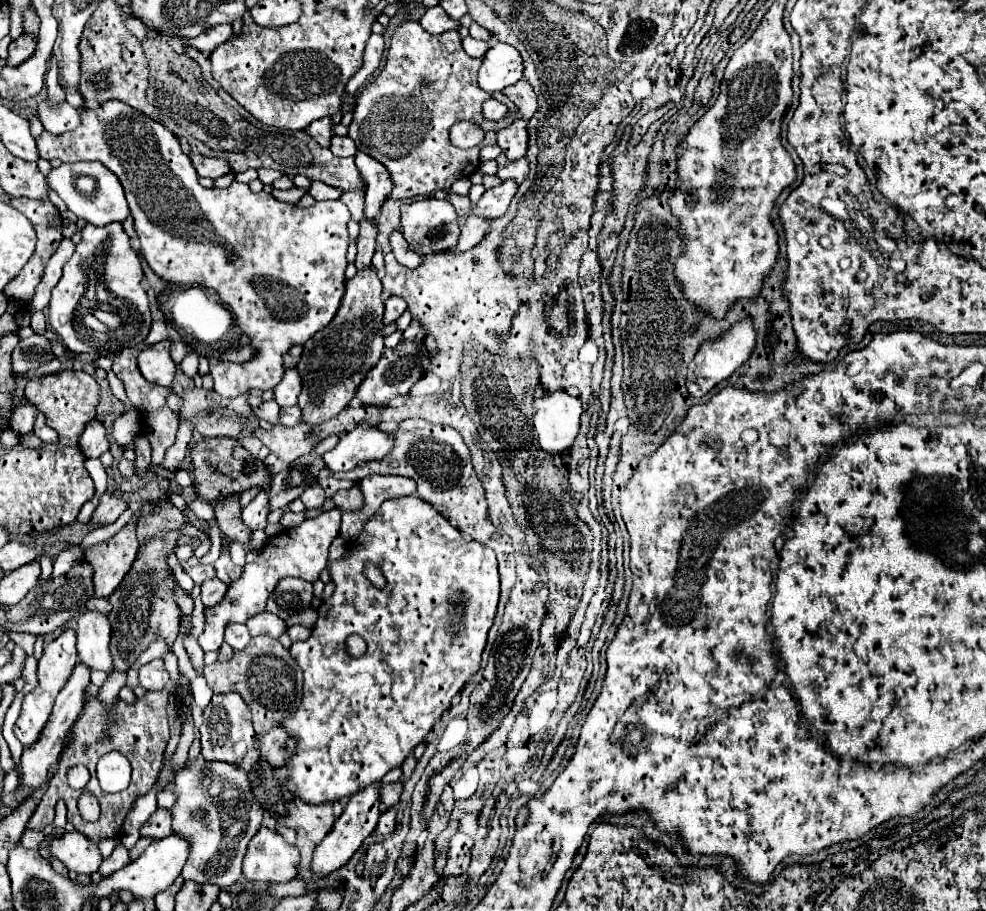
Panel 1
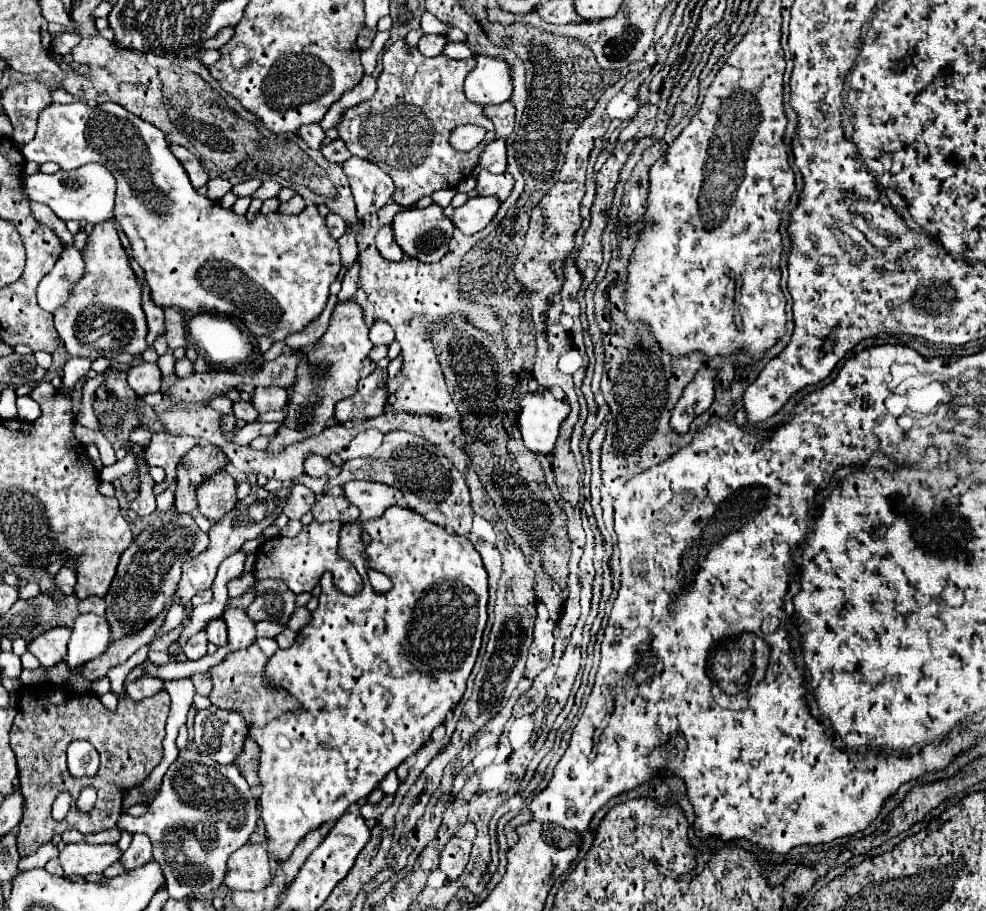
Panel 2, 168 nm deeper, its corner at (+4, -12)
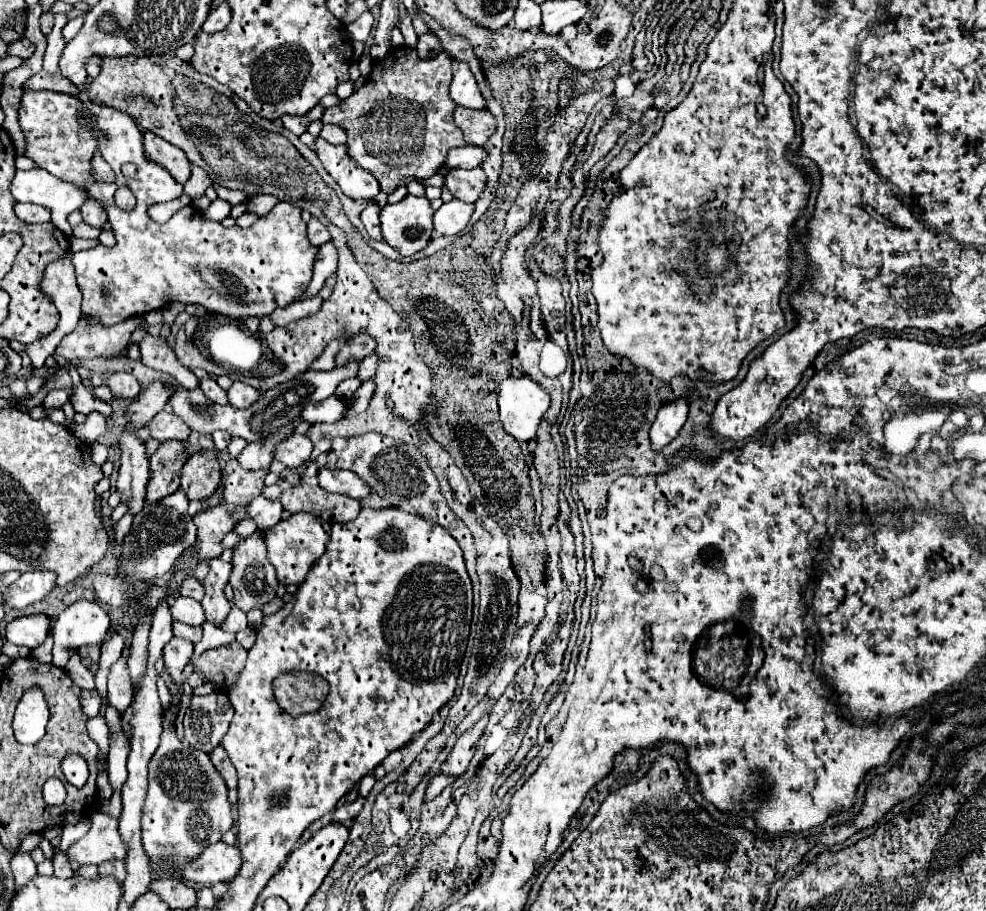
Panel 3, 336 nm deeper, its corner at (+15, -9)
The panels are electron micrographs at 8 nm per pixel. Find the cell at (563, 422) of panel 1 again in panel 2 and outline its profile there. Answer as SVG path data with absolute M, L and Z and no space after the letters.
M548 390L528 392L520 400L518 430L528 450L536 454L550 454L554 450L562 420L568 416L570 406L554 398Z

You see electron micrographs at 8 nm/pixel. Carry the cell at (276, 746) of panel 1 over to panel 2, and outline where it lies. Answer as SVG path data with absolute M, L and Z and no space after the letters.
M252 738L246 740L244 750L236 756L236 766L240 766L240 772L244 774L250 786L256 786L260 782L258 780L258 746Z

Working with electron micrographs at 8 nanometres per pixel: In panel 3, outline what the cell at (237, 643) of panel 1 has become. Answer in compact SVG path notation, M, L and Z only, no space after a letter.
M181 595L177 597L175 605L171 607L171 615L175 621L181 621L191 627L203 627L203 623L207 621L205 613L201 609L201 603L195 599L189 599L189 597L181 597Z

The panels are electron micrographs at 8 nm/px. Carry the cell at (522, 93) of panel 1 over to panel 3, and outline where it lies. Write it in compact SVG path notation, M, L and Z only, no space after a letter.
M459 105L453 119L463 129L465 141L469 145L485 145L489 135L493 135L497 129L497 121L493 115L489 115L487 109L467 109Z

